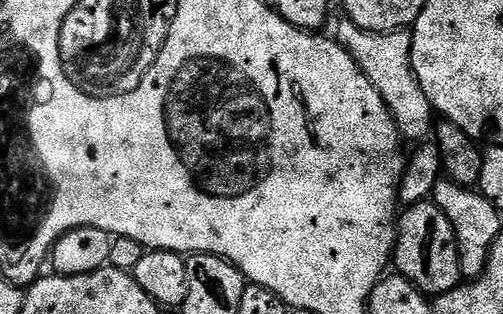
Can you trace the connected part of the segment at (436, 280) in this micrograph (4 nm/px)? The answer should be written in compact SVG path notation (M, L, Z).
M435 201L419 202L399 215L394 266L406 280L429 296L449 294L461 285L460 249L456 243L456 233Z

